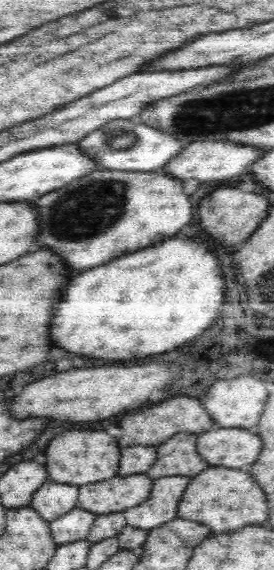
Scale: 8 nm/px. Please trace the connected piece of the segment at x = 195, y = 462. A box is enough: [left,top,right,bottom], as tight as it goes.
[150,433,208,477]

